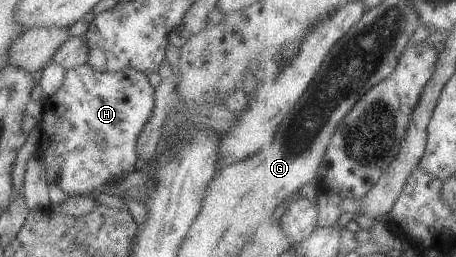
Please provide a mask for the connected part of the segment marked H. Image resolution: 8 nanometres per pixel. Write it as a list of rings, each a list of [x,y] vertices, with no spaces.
[[[87,64],[66,69],[63,83],[59,85],[59,89],[57,89],[52,96],[42,99],[42,117],[38,122],[40,136],[37,142],[37,151],[40,154],[41,160],[43,160],[42,177],[44,177],[46,183],[49,185],[57,185],[57,187],[60,187],[70,196],[92,196],[108,184],[113,184],[115,181],[119,181],[123,173],[131,172],[131,169],[139,164],[139,159],[136,156],[137,153],[135,153],[135,141],[137,141],[137,135],[141,133],[143,125],[145,125],[145,123],[147,123],[147,119],[151,117],[154,91],[153,87],[149,85],[147,77],[145,77],[141,71],[135,71],[135,69],[131,69],[131,67],[125,67],[125,69],[114,71],[113,73],[95,71],[93,67],[89,67]]]

